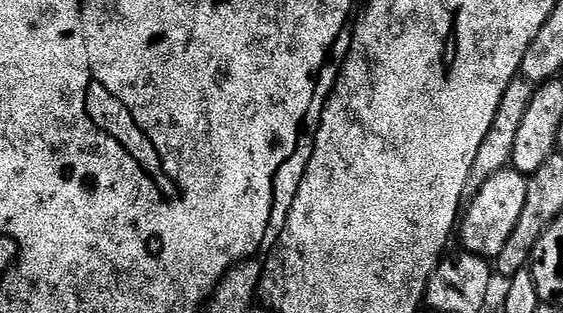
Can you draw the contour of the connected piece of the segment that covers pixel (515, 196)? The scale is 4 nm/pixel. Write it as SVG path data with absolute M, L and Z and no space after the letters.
M510 167L491 175L491 179L487 179L487 183L483 183L481 190L472 194L471 200L464 206L463 216L459 221L460 248L477 257L496 259L499 251L503 251L507 239L511 239L511 231L515 231L515 223L519 223L519 215L523 215L525 200L527 200L526 174Z

